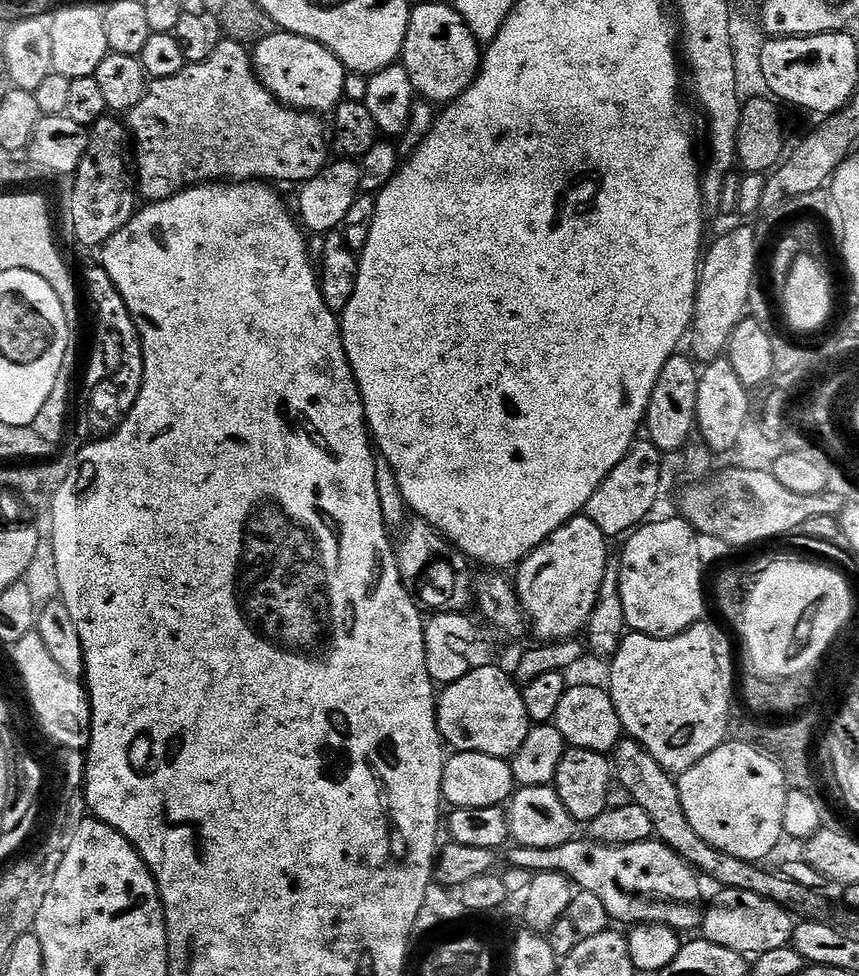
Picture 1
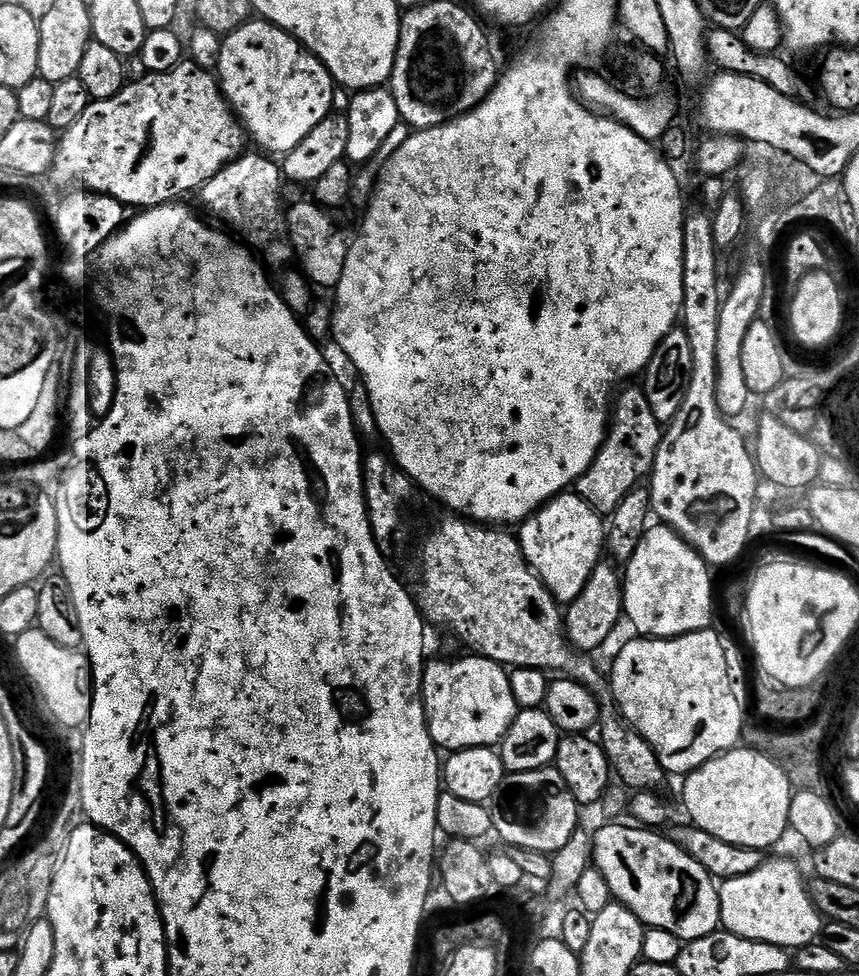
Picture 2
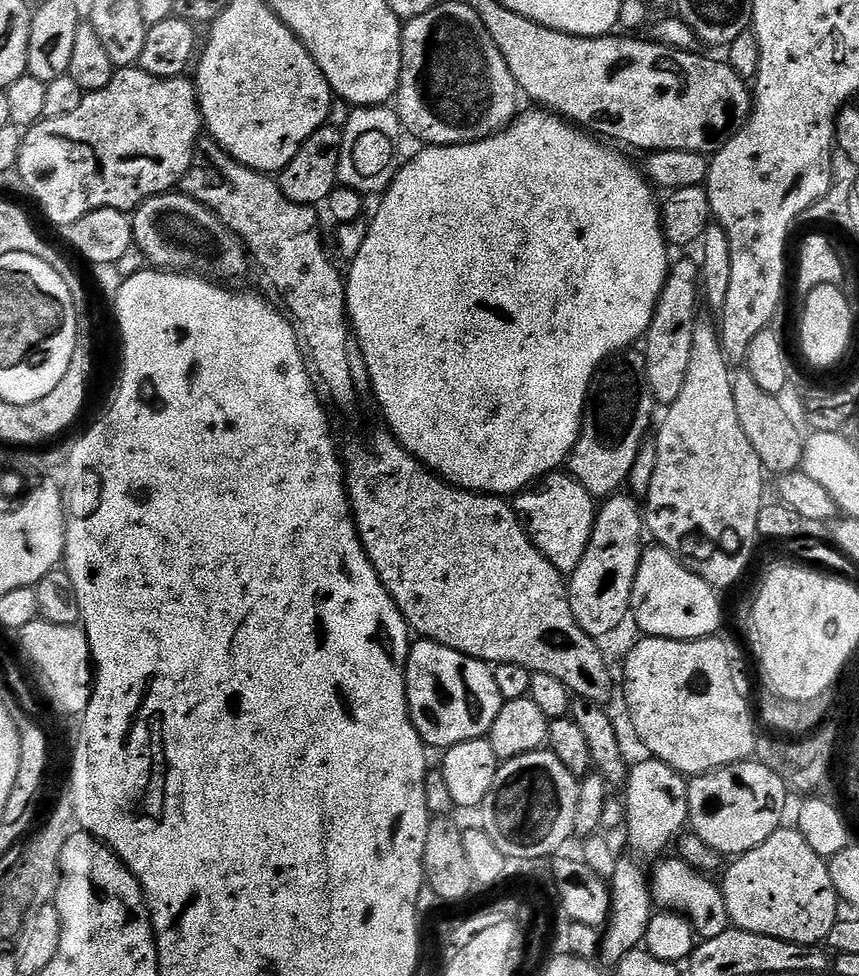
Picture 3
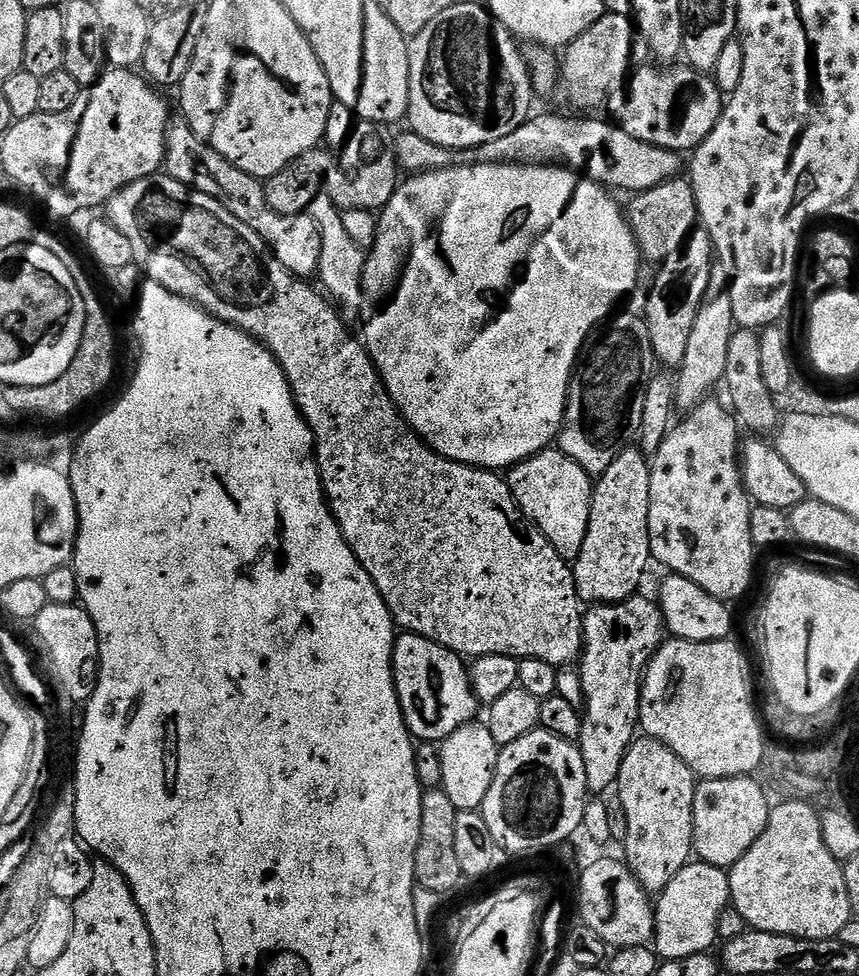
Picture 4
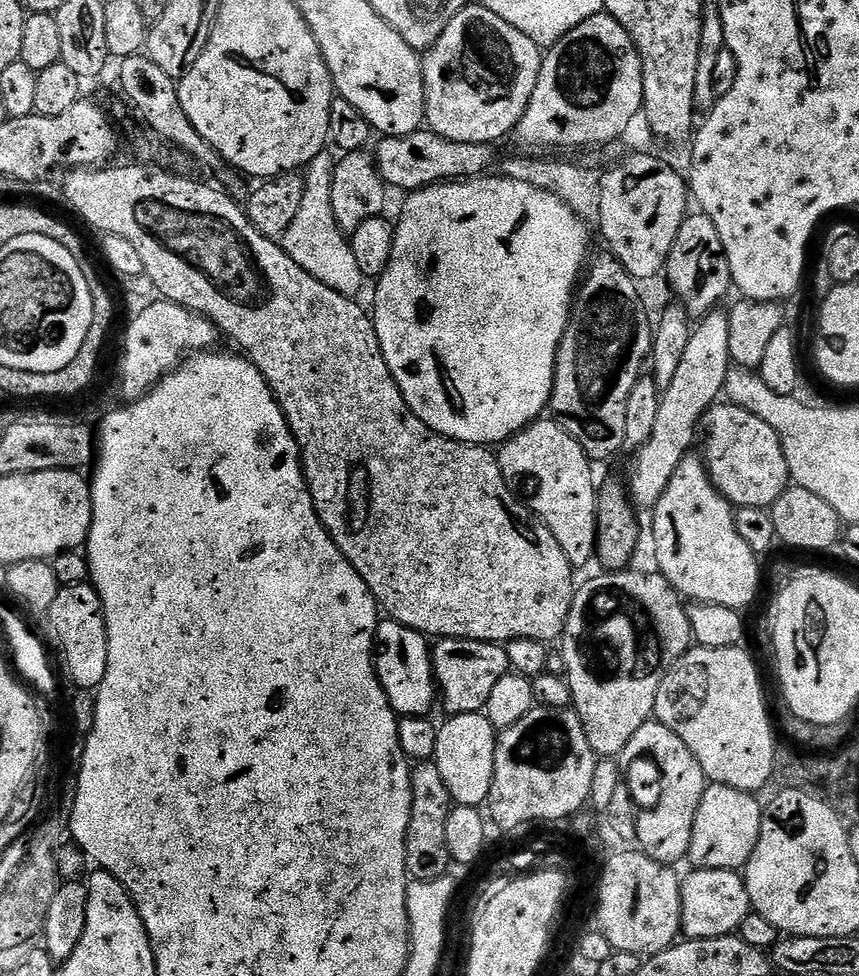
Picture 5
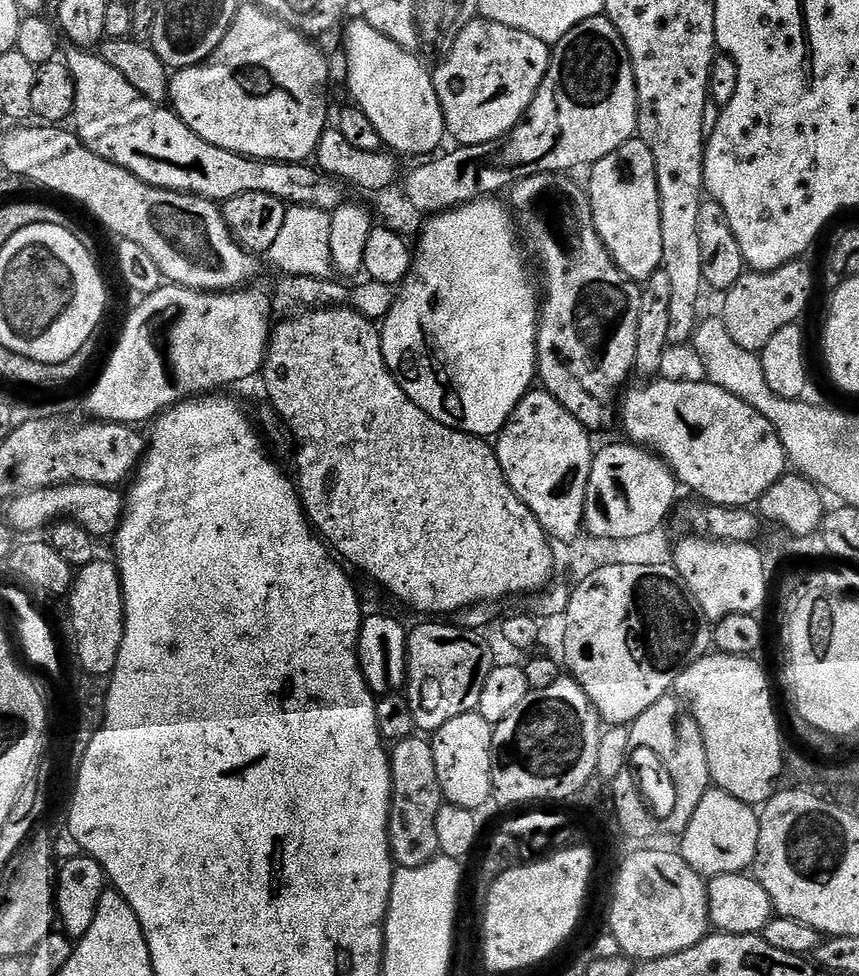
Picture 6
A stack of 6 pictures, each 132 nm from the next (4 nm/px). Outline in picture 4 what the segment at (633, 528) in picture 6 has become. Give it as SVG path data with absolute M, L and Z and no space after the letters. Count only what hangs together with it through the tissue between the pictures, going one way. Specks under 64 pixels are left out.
M723 263L712 266L710 284L706 286L706 294L702 298L702 306L698 306L698 318L694 318L694 330L690 330L690 342L686 345L686 358L682 358L675 377L677 409L691 410L709 399L708 391L723 381L726 370L726 354L730 347L730 338L737 331L734 318L734 302L730 302L732 286L729 269Z

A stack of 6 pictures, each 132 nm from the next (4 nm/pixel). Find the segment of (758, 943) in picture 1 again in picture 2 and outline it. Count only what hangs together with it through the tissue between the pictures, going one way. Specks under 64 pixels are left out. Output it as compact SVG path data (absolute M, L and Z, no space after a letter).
M765 859L752 873L730 877L719 885L720 928L738 938L766 942L785 950L817 943L822 917L806 887L806 877L792 860Z

